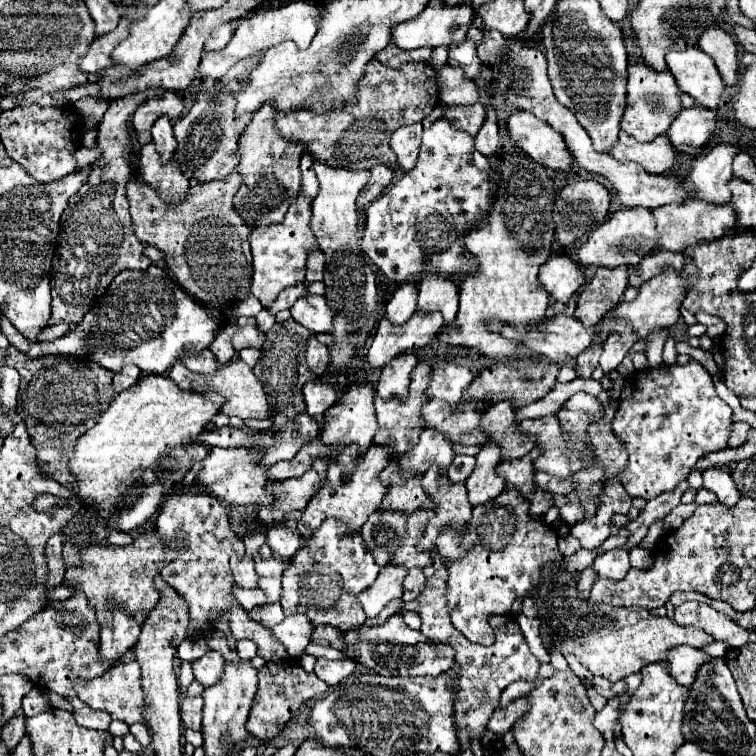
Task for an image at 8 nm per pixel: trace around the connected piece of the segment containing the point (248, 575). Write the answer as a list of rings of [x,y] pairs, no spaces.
[[[233,557],[231,561],[231,571],[235,577],[235,585],[243,587],[243,589],[257,589],[257,573],[253,569],[253,561],[249,561],[247,557]]]

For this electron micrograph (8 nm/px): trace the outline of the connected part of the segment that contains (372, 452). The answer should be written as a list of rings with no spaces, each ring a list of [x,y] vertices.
[[[371,445],[371,449],[363,453],[363,461],[359,461],[359,465],[351,465],[351,457],[355,457],[355,453],[347,449],[347,453],[343,453],[343,461],[339,461],[339,465],[331,465],[331,469],[327,471],[327,477],[331,477],[331,485],[325,485],[309,501],[307,509],[297,521],[297,531],[303,537],[311,537],[313,531],[317,531],[325,519],[337,519],[345,523],[347,533],[359,533],[367,517],[379,509],[379,501],[383,499],[385,493],[385,485],[379,481],[379,473],[387,467],[387,449]]]

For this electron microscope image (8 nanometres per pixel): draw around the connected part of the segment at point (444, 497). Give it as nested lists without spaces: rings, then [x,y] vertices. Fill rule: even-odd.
[[[429,469],[423,475],[423,491],[437,503],[435,515],[429,519],[423,537],[417,543],[419,551],[433,551],[439,531],[443,527],[453,527],[453,531],[461,531],[461,527],[471,519],[471,505],[467,505],[465,483],[451,483],[447,475],[435,473]]]

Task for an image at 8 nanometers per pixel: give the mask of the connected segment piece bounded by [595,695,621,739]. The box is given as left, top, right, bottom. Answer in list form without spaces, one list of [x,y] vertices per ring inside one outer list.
[[[613,697],[607,701],[607,705],[603,707],[603,711],[599,711],[595,715],[595,727],[603,733],[605,739],[613,739],[613,729],[619,717],[619,705],[621,705],[621,697]]]

